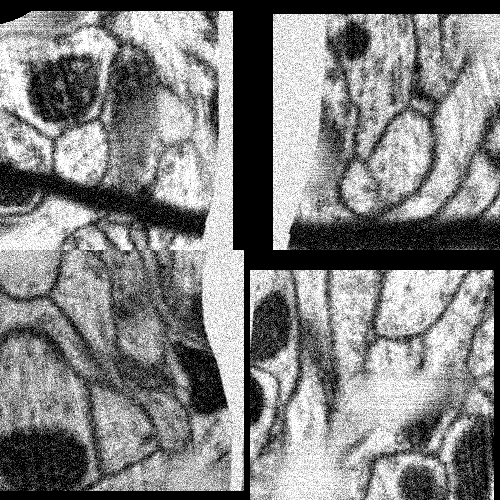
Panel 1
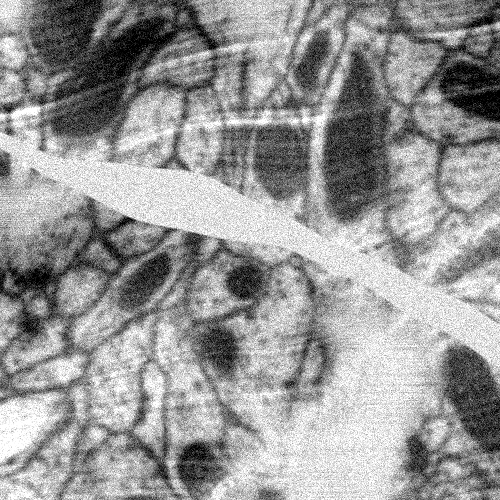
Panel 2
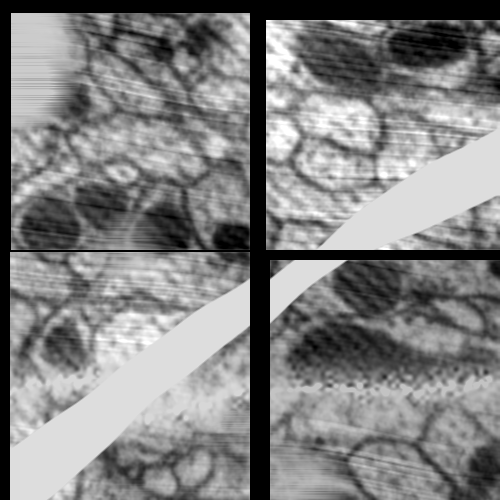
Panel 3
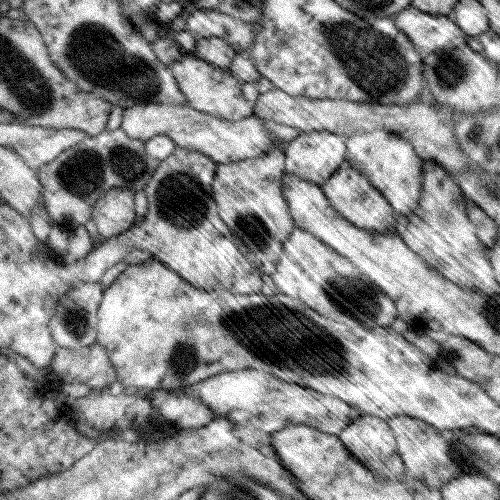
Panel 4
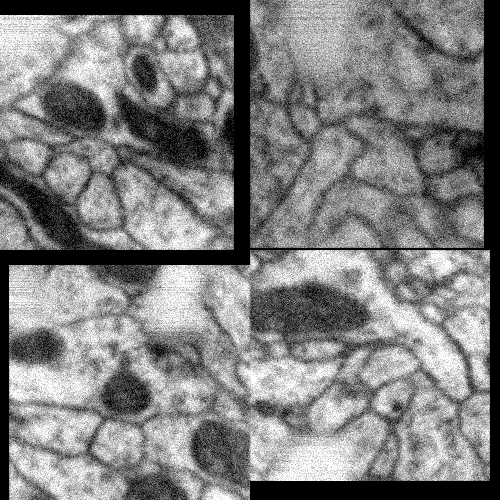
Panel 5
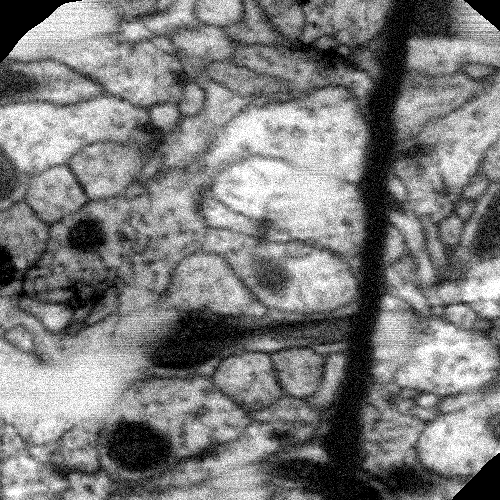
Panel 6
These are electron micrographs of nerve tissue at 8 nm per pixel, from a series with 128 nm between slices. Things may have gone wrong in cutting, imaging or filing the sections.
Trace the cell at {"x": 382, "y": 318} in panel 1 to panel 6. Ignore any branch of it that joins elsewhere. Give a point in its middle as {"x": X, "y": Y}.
{"x": 157, "y": 422}

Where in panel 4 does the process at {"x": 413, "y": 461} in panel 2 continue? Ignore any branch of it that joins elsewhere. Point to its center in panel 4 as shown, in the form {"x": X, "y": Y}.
{"x": 89, "y": 364}

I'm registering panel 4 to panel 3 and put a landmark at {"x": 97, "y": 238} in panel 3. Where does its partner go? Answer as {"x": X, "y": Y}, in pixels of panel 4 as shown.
{"x": 124, "y": 189}

